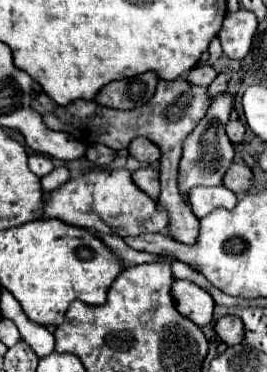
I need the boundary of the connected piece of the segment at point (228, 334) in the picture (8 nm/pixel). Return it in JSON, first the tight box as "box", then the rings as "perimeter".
{"box":[215,314,243,346],"perimeter":[[[225,314],[215,322],[215,332],[227,346],[241,344],[241,340],[243,340],[243,322],[241,322],[239,316]]]}

